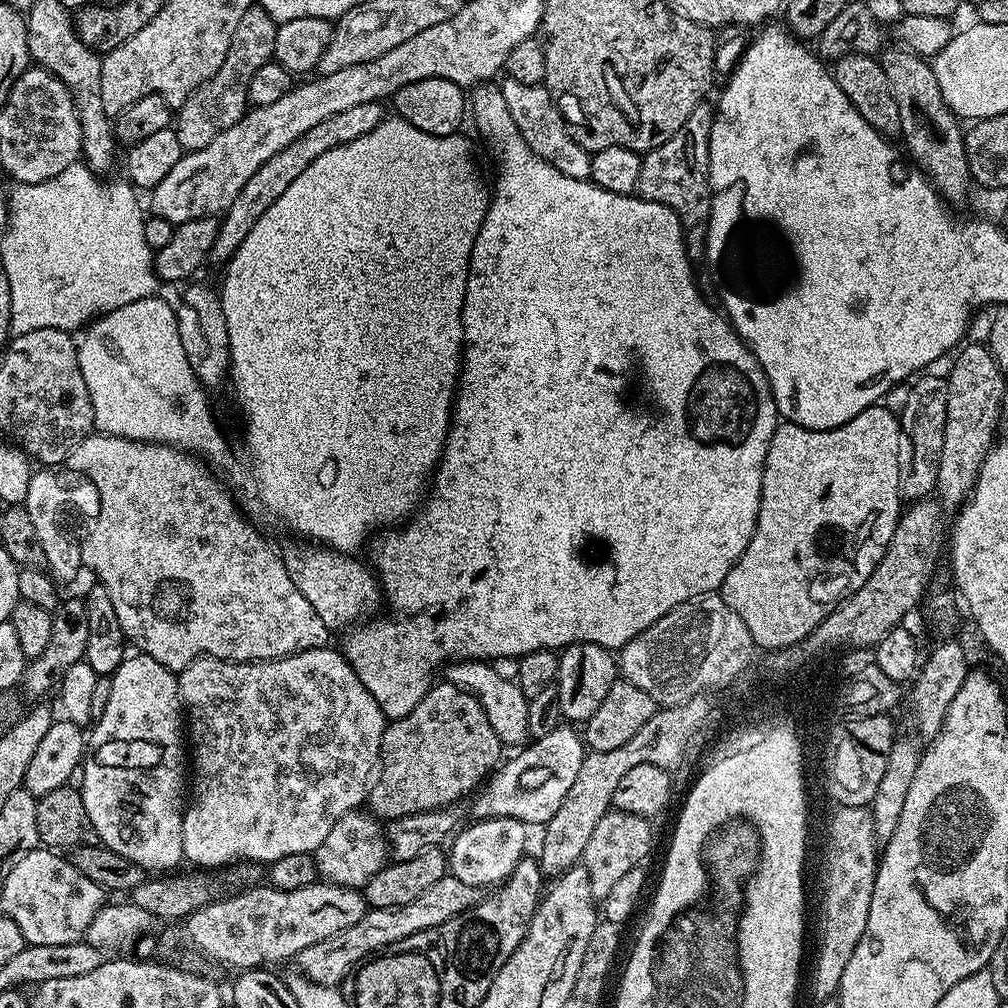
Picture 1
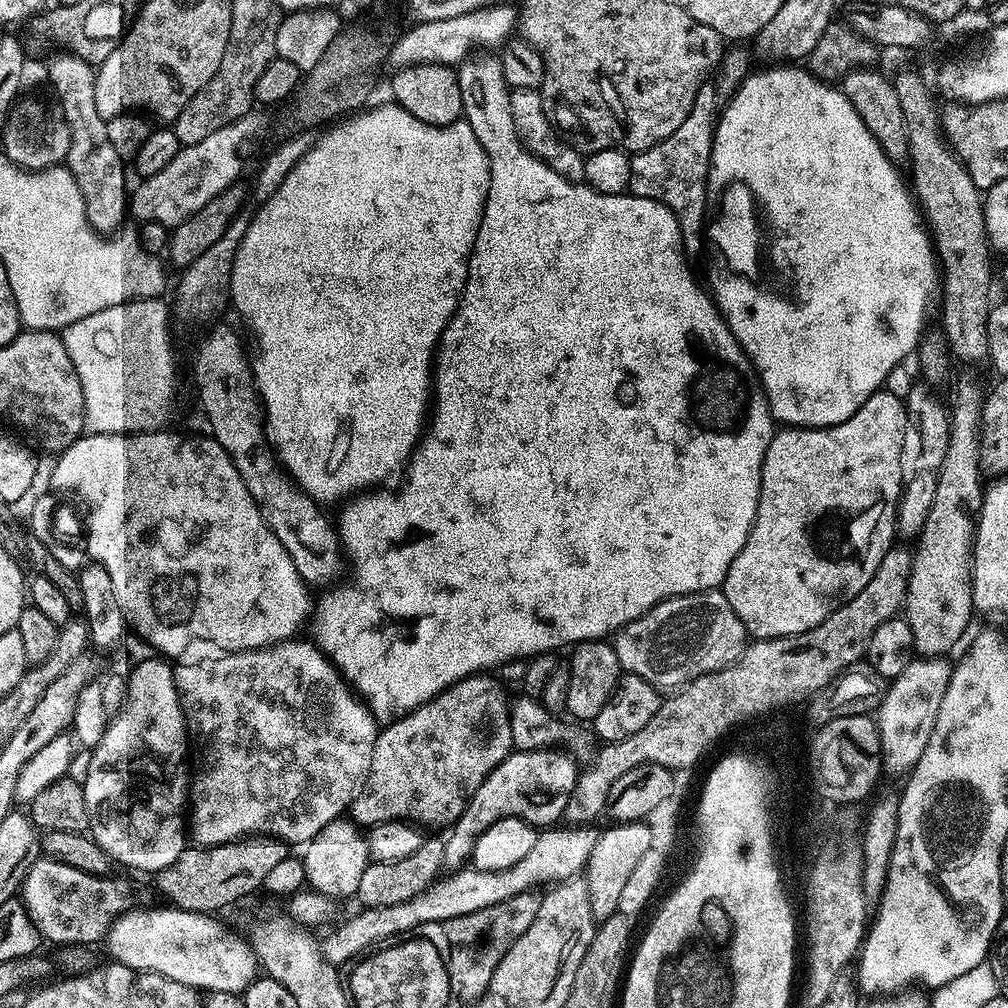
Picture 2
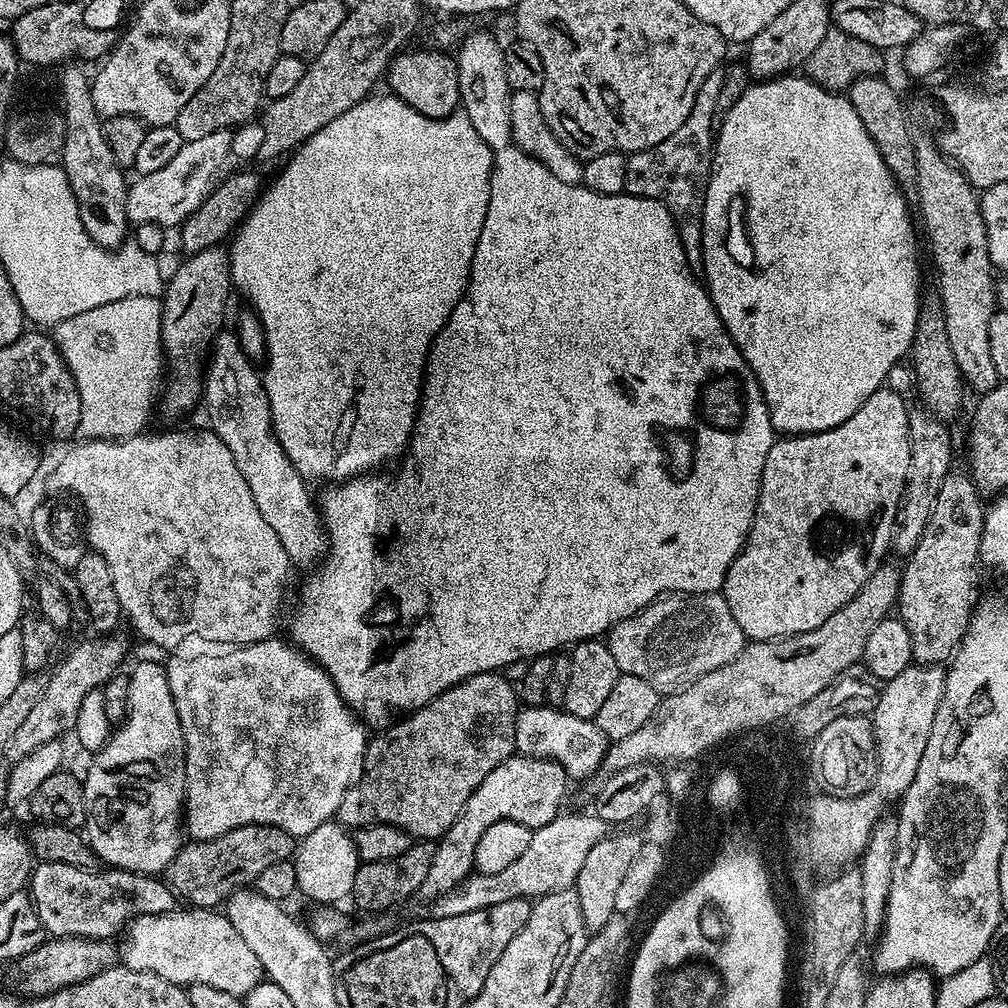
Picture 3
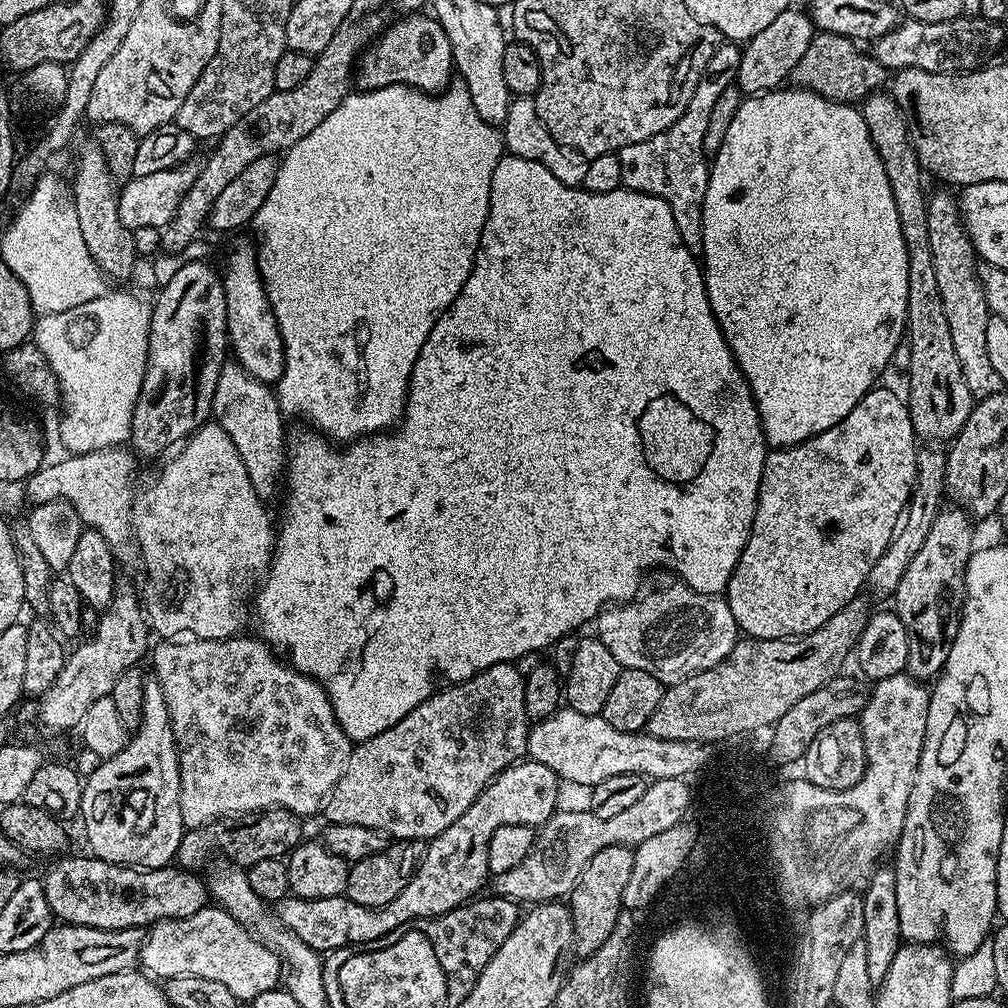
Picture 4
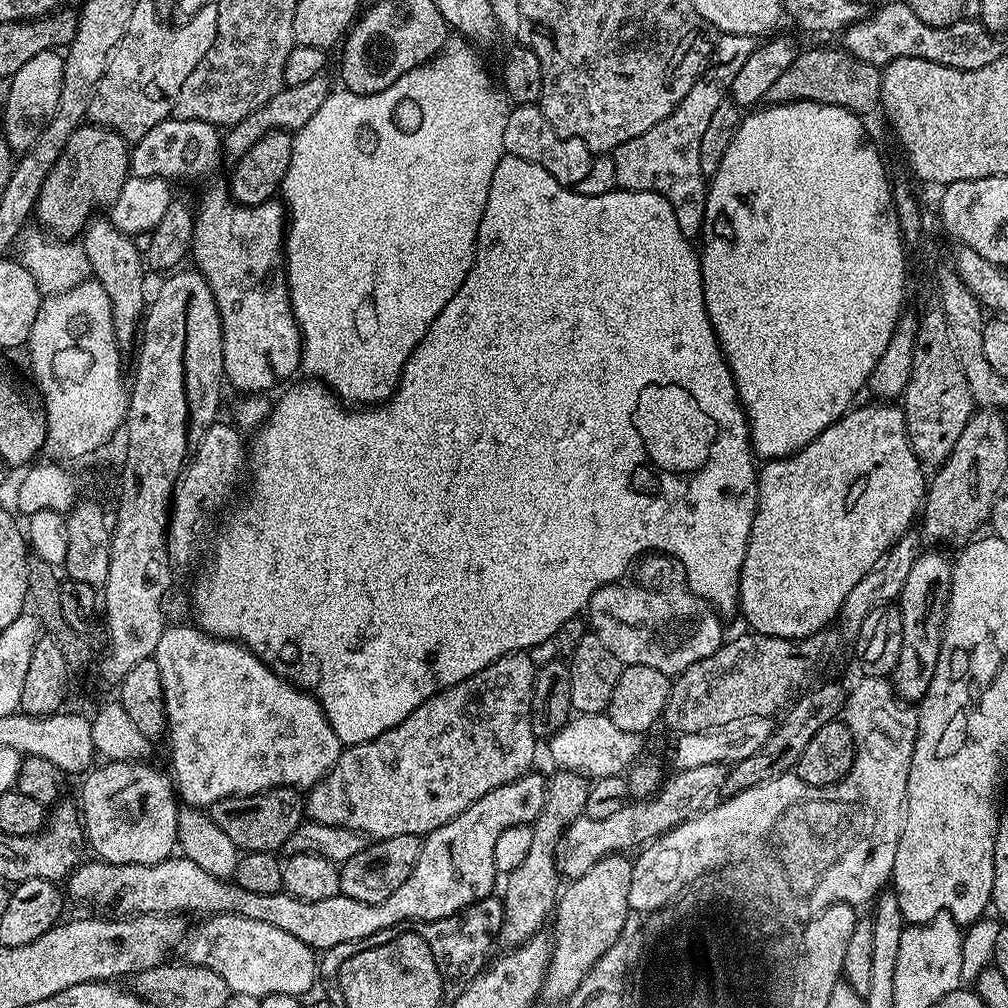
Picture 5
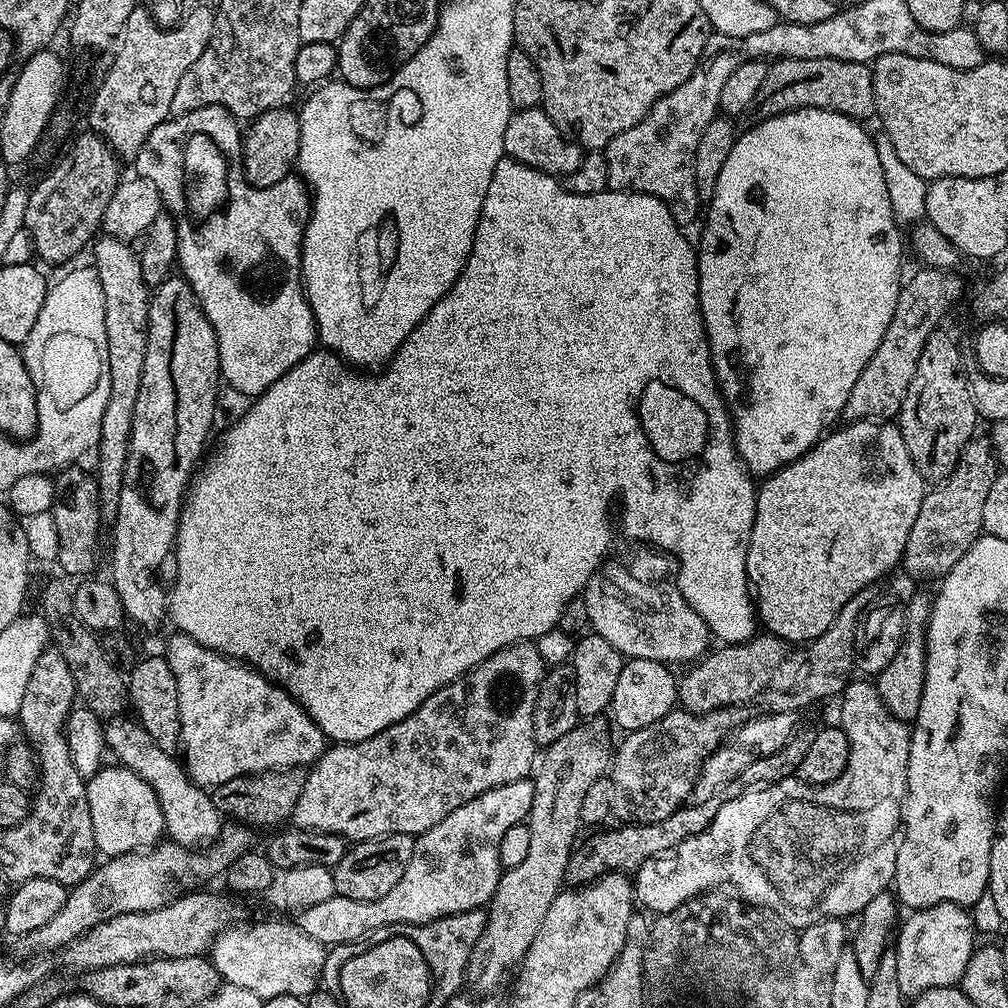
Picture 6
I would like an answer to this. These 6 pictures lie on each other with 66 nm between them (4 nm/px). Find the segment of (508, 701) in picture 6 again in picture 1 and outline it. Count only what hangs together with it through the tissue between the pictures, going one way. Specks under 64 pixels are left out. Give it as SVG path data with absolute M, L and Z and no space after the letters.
M447 682L433 683L432 687L401 720L393 720L384 729L380 758L382 763L366 801L371 815L389 822L400 816L416 815L455 805L464 795L475 793L501 759L502 745L490 718L472 693Z

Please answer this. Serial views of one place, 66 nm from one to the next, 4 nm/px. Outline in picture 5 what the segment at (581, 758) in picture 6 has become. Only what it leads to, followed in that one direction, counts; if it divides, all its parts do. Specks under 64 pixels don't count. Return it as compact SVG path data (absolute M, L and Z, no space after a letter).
M563 770L555 773L556 777L548 780L548 797L542 806L542 810L538 814L538 818L532 821L532 833L534 838L530 842L530 854L526 854L526 859L522 862L522 866L518 866L514 871L507 873L504 884L504 893L502 899L504 901L504 925L500 927L499 939L505 940L508 946L517 944L525 944L531 936L536 935L545 927L544 923L549 923L550 917L553 915L558 899L558 893L562 888L562 877L556 867L556 853L560 847L560 840L564 836L564 832L570 826L570 822L574 822L579 816L584 815L584 807L586 806L586 798L588 797L589 781L581 776L578 772L565 772Z

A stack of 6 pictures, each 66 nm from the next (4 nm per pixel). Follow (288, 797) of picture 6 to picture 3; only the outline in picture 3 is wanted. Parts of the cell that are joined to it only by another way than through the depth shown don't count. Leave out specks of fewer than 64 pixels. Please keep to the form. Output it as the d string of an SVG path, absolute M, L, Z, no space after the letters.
M247 824L213 840L189 839L179 850L162 876L177 897L189 900L192 908L219 909L230 894L255 885L258 874L274 862L292 860L297 841L290 833L269 824Z

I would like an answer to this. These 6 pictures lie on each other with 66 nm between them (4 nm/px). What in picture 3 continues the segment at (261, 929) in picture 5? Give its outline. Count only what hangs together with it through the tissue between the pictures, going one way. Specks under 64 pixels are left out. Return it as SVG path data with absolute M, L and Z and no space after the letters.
M185 909L164 915L140 915L133 920L124 934L124 948L122 944L125 967L153 973L172 984L208 985L241 998L247 996L264 978L263 966L257 954L243 941L233 923L221 911Z

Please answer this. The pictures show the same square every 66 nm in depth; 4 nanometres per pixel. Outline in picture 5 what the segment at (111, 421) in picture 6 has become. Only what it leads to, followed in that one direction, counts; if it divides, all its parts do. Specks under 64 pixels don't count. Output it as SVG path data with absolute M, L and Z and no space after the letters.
M93 219L88 227L84 229L82 233L82 247L88 259L91 275L100 281L102 290L106 290L106 298L110 298L112 303L112 325L114 326L116 343L121 346L127 346L132 340L132 335L135 332L137 335L141 331L142 317L146 311L146 296L144 300L144 272L146 273L146 265L142 253L138 250L138 246L134 246L132 237L126 235L122 230L118 230L118 226L114 226L111 219L100 219Z

